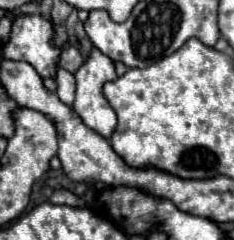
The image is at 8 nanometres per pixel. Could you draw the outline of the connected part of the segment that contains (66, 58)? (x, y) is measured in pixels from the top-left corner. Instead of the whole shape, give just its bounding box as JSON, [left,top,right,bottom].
[60,45,84,73]

